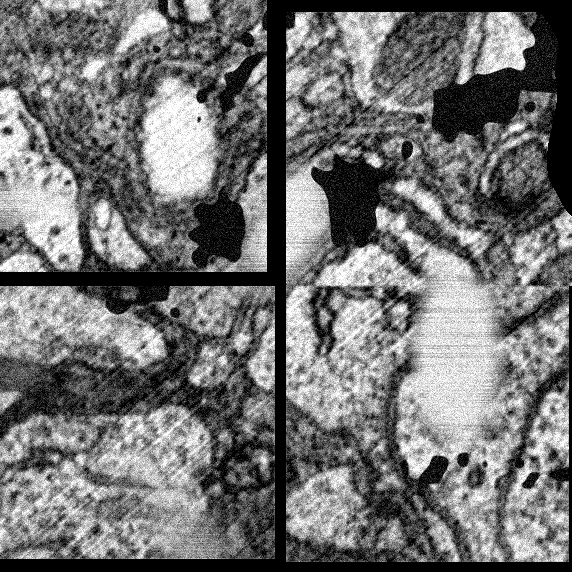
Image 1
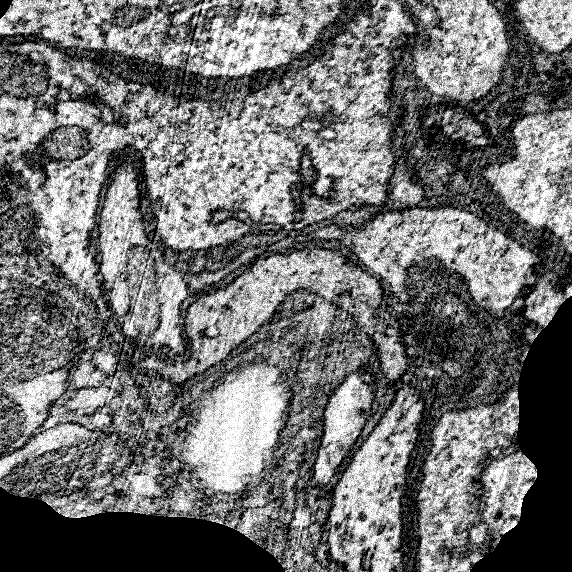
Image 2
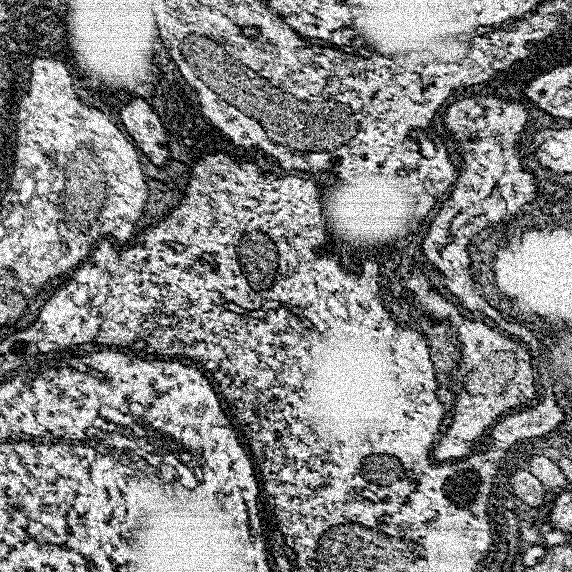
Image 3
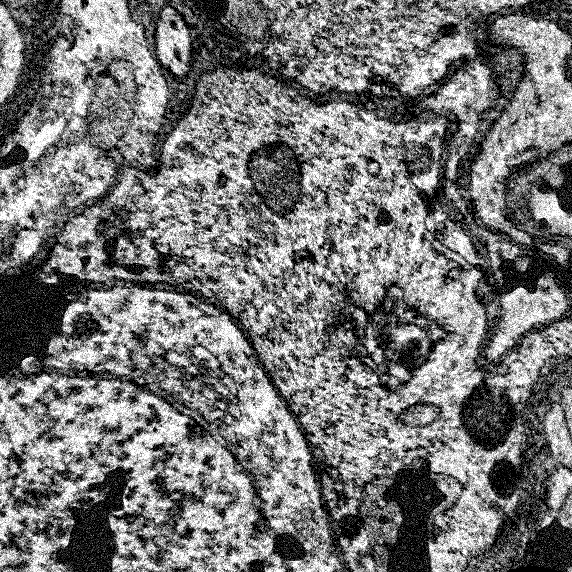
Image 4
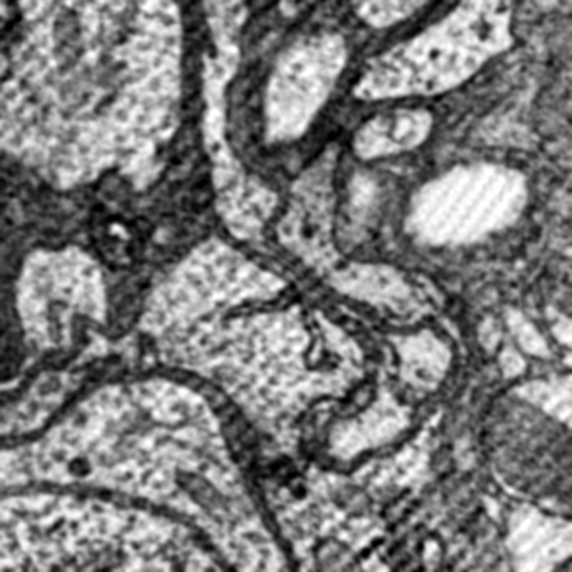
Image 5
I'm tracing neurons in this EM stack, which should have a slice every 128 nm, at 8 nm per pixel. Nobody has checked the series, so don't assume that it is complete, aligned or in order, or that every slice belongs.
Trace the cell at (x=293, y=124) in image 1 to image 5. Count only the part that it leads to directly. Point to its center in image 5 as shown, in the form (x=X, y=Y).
(x=491, y=337)

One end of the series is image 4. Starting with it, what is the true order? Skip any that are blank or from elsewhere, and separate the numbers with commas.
4, 3, 2, 5, 1

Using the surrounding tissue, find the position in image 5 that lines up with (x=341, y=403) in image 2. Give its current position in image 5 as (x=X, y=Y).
(x=421, y=131)

